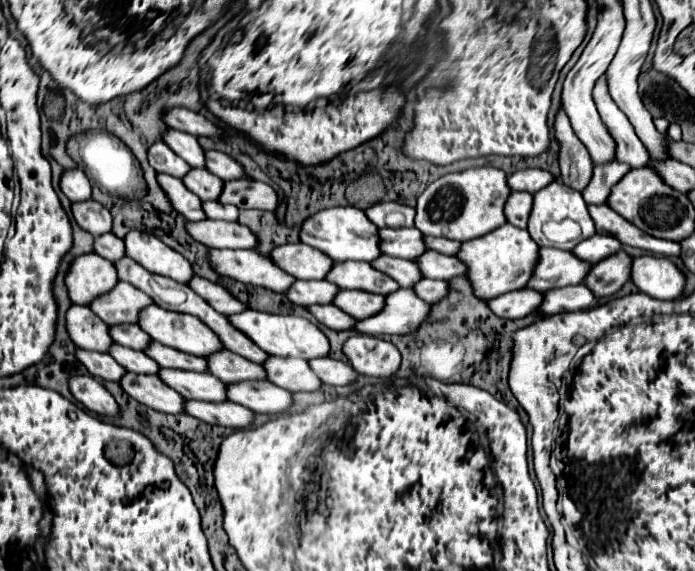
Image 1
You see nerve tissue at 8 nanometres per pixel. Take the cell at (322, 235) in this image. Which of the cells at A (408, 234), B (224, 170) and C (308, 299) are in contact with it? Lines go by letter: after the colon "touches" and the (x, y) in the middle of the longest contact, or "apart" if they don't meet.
A: touches (380, 242)
B: apart
C: apart

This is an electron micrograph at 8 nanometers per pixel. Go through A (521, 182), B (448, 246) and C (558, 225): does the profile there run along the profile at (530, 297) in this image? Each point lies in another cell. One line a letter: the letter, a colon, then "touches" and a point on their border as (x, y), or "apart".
A: apart
B: apart
C: apart

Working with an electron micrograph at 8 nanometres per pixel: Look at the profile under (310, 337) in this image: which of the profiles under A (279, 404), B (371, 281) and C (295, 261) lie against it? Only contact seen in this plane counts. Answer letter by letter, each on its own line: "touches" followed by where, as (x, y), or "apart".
A: apart
B: apart
C: apart

